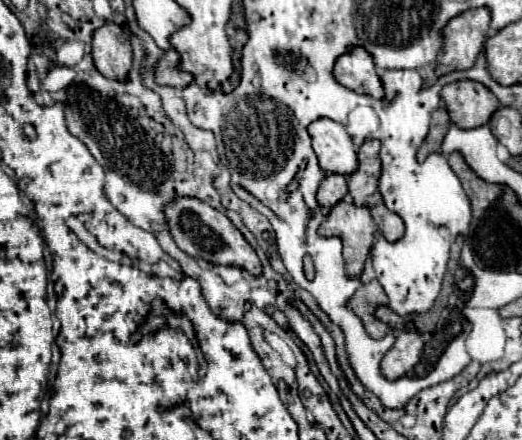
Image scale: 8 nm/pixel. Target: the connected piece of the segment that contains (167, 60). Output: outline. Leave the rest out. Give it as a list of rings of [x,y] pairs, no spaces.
[[[169,48],[155,66],[155,82],[161,86],[173,86],[177,90],[183,90],[193,82],[193,76],[179,70],[179,54]]]

